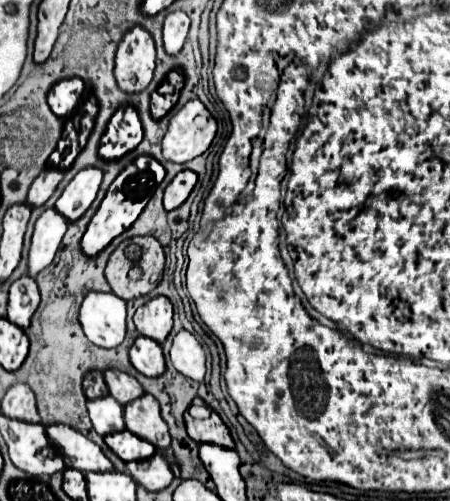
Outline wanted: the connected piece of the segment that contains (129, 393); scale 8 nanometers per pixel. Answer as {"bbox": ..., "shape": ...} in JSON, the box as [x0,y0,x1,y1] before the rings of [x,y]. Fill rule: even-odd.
{"bbox":[103,368,143,406],"shape":[[[109,368],[109,370],[103,372],[103,378],[105,378],[105,382],[107,382],[109,394],[111,394],[121,406],[129,404],[133,398],[139,398],[139,396],[143,394],[141,384],[139,384],[133,376],[129,376],[129,374],[121,372],[121,370]]]}

